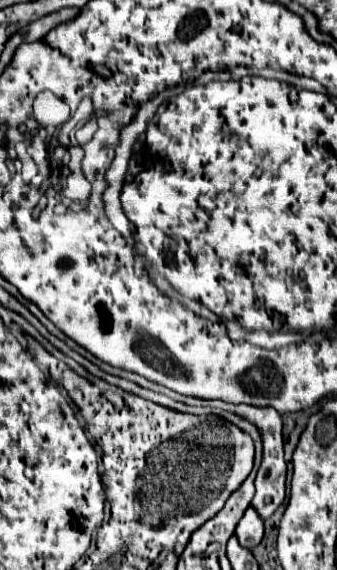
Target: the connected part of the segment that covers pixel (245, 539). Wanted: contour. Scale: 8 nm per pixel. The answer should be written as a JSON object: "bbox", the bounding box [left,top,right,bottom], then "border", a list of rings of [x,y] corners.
{"bbox":[235,508,263,550],"border":[[[251,508],[245,510],[243,518],[239,520],[239,524],[235,528],[235,536],[237,536],[239,544],[247,550],[255,548],[261,542],[261,538],[263,538],[263,520],[255,514],[255,510],[251,510]]]}

